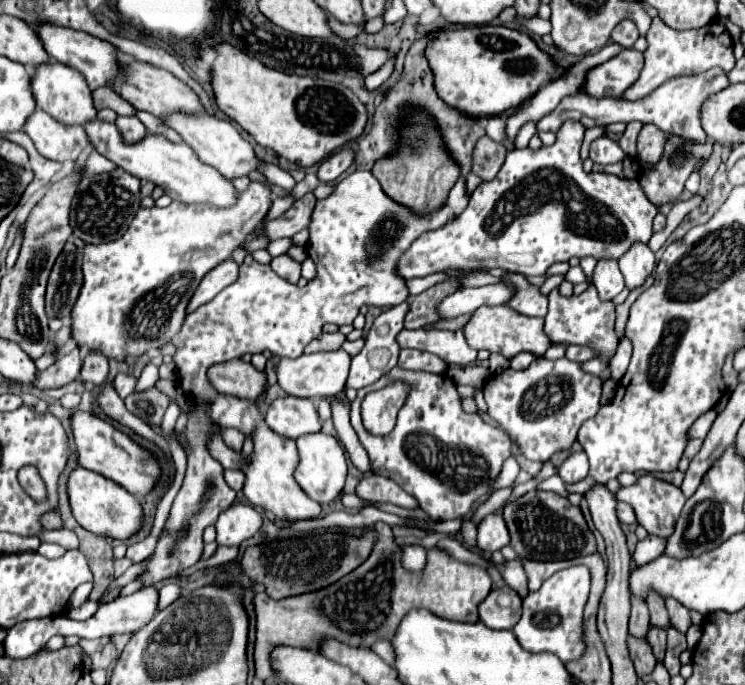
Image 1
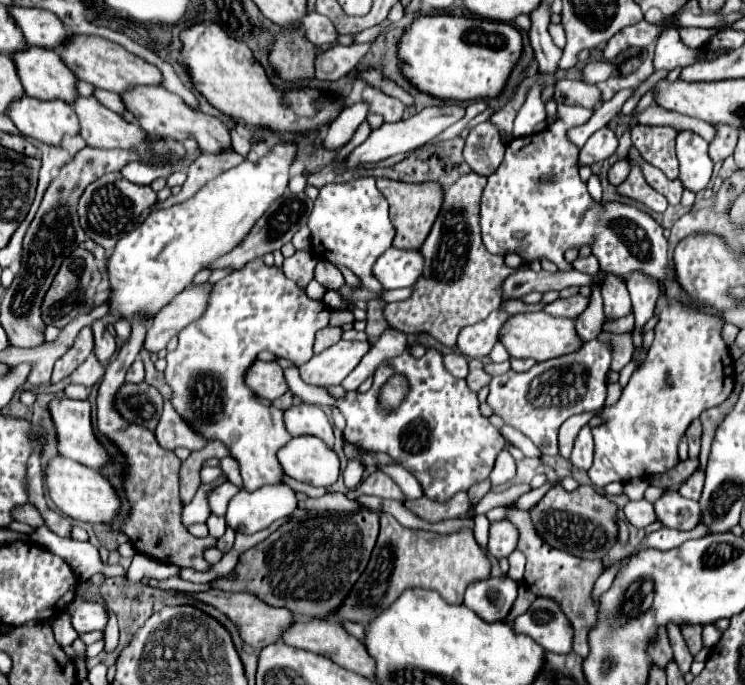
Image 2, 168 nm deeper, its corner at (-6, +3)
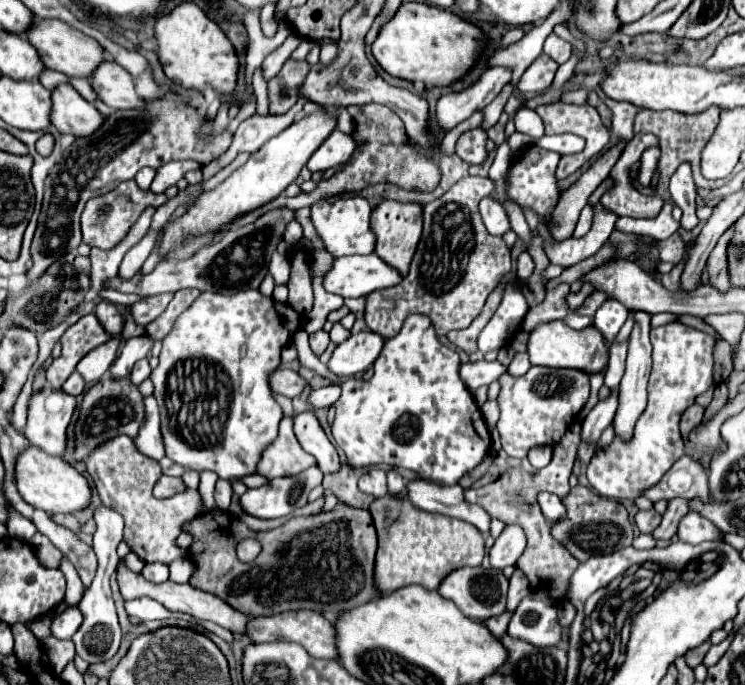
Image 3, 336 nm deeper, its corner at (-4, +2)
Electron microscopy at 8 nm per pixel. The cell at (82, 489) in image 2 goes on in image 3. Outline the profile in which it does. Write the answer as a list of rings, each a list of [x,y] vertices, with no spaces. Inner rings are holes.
[[[29,446],[15,460],[15,486],[19,496],[33,508],[45,510],[47,514],[75,514],[91,502],[91,490],[87,480],[63,458],[45,454],[43,450]]]

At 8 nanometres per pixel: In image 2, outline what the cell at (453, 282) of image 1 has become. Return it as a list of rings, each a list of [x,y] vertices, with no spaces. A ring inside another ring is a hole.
[[[471,171],[445,189],[441,213],[421,247],[427,259],[423,275],[415,283],[415,291],[407,301],[387,303],[385,317],[389,327],[405,333],[429,333],[441,345],[455,347],[457,333],[461,327],[475,325],[485,319],[491,311],[499,309],[499,285],[505,281],[505,277],[515,273],[515,269],[505,267],[503,255],[487,253],[481,243],[477,215],[485,183],[487,177],[481,177]]]

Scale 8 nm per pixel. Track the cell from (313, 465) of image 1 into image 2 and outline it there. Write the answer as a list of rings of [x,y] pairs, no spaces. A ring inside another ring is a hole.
[[[313,435],[293,437],[277,453],[277,457],[283,465],[285,475],[313,487],[327,489],[341,475],[341,461],[335,449],[323,445],[323,441]]]

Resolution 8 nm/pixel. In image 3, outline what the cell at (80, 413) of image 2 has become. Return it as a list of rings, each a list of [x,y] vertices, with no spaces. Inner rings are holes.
[[[49,386],[33,392],[27,404],[27,424],[21,434],[47,454],[65,452],[65,430],[75,412],[75,398]]]

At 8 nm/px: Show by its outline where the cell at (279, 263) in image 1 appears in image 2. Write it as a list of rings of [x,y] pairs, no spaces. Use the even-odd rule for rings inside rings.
[[[301,249],[293,257],[283,261],[283,273],[295,281],[301,287],[307,287],[307,283],[313,279],[313,271],[317,265],[317,255],[311,249]]]

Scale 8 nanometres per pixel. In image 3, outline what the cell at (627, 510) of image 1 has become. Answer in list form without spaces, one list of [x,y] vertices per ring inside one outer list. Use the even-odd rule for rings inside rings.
[[[639,510],[637,516],[635,516],[635,524],[637,524],[637,528],[639,528],[641,532],[651,534],[651,532],[661,524],[661,514],[655,512],[655,510],[647,510],[647,512]]]

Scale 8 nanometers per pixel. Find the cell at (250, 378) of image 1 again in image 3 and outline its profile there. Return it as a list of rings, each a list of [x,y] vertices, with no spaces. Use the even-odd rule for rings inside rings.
[[[279,368],[279,370],[275,370],[275,372],[271,374],[269,382],[271,382],[271,390],[273,390],[273,392],[279,392],[279,394],[283,394],[283,396],[287,396],[287,398],[299,396],[299,394],[305,390],[305,386],[307,386],[307,382],[305,382],[297,372],[293,372],[293,370],[289,370],[289,368],[283,368],[283,370]]]

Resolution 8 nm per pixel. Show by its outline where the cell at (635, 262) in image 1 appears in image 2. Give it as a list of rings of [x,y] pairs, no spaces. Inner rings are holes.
[[[629,273],[627,275],[627,289],[631,293],[633,301],[633,313],[635,313],[635,349],[641,345],[641,327],[653,317],[653,309],[659,297],[659,281],[655,277],[647,277],[647,273]]]

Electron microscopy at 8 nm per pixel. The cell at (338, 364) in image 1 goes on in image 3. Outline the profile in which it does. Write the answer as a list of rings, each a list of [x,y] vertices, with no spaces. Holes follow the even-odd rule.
[[[367,330],[353,334],[349,340],[337,346],[327,366],[339,378],[355,376],[357,372],[365,372],[379,358],[383,344],[385,338],[377,332]]]

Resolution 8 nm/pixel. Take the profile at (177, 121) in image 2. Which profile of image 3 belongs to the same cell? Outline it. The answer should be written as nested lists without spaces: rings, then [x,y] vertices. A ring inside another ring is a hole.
[[[105,60],[97,70],[93,70],[93,74],[89,76],[89,84],[95,94],[115,110],[141,110],[145,106],[145,102],[135,94],[131,74],[117,62]]]

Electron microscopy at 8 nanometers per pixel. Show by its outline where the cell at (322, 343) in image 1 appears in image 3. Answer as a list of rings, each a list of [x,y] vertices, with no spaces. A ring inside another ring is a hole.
[[[319,330],[319,332],[309,336],[309,344],[311,344],[313,354],[319,358],[327,350],[327,346],[329,346],[329,334],[325,330]]]

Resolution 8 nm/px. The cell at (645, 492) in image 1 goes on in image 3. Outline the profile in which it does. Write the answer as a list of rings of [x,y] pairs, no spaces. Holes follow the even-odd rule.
[[[689,512],[683,516],[677,536],[687,544],[701,544],[707,540],[709,542],[723,540],[723,532],[717,530],[717,526],[713,526],[713,522],[709,522],[707,518],[701,518],[697,512]]]

